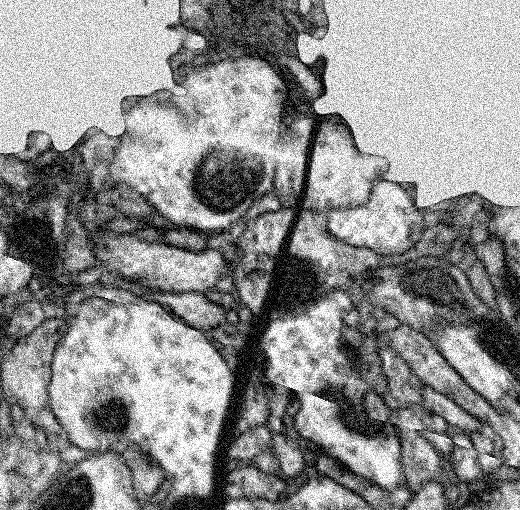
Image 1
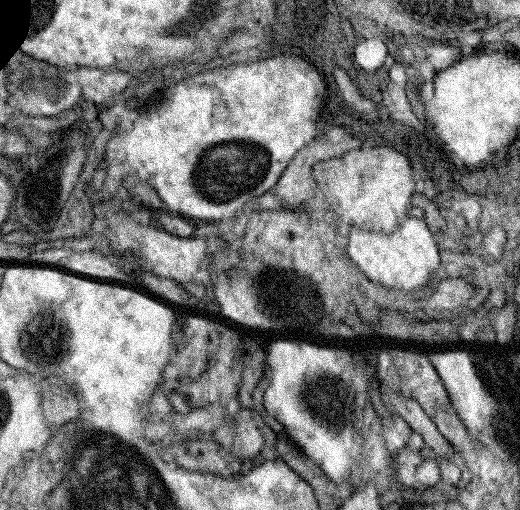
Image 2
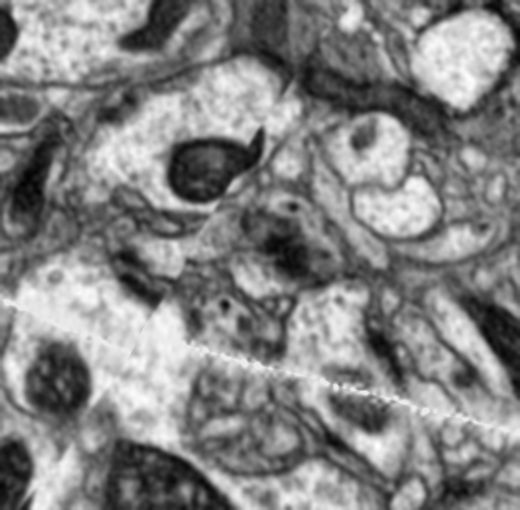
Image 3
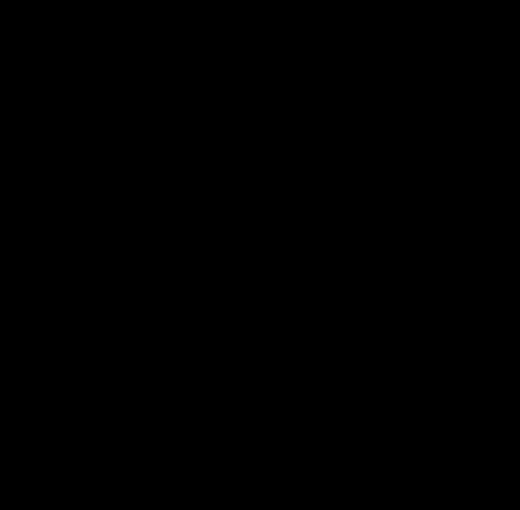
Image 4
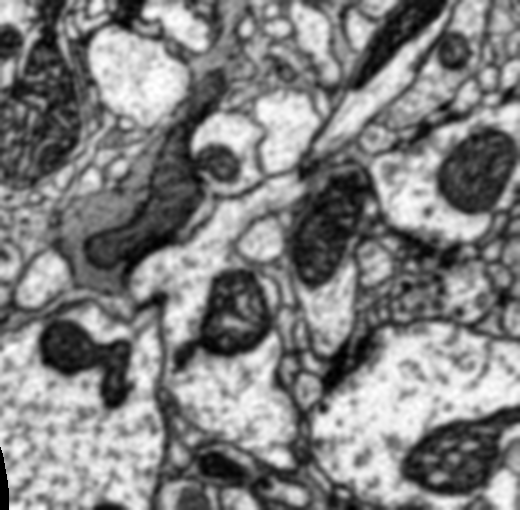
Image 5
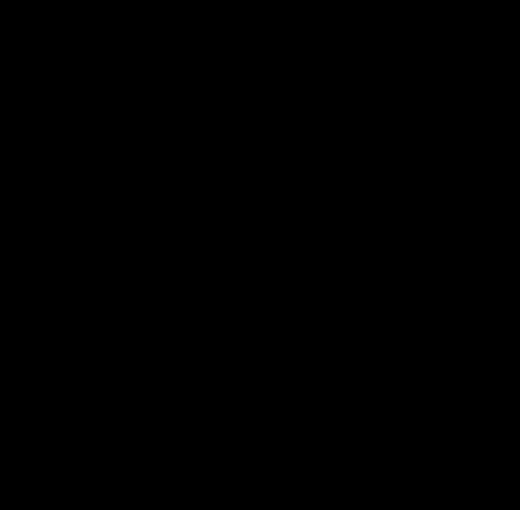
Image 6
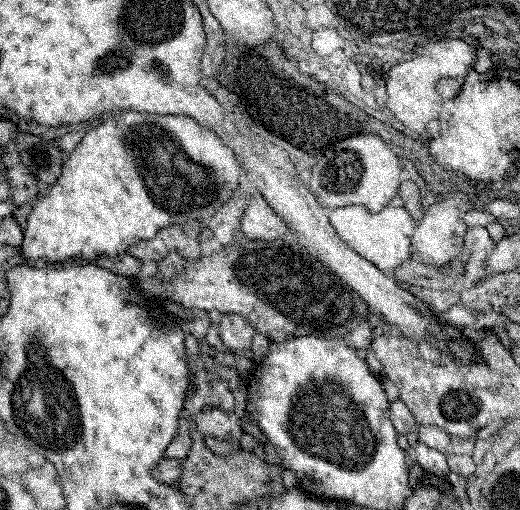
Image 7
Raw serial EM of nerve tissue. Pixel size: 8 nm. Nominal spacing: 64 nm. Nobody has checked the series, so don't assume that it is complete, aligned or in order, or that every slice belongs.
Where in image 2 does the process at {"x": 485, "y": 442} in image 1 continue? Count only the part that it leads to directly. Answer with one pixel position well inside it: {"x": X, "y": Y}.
{"x": 451, "y": 473}

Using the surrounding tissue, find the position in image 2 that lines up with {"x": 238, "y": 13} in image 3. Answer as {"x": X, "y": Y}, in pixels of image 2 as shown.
{"x": 278, "y": 15}

